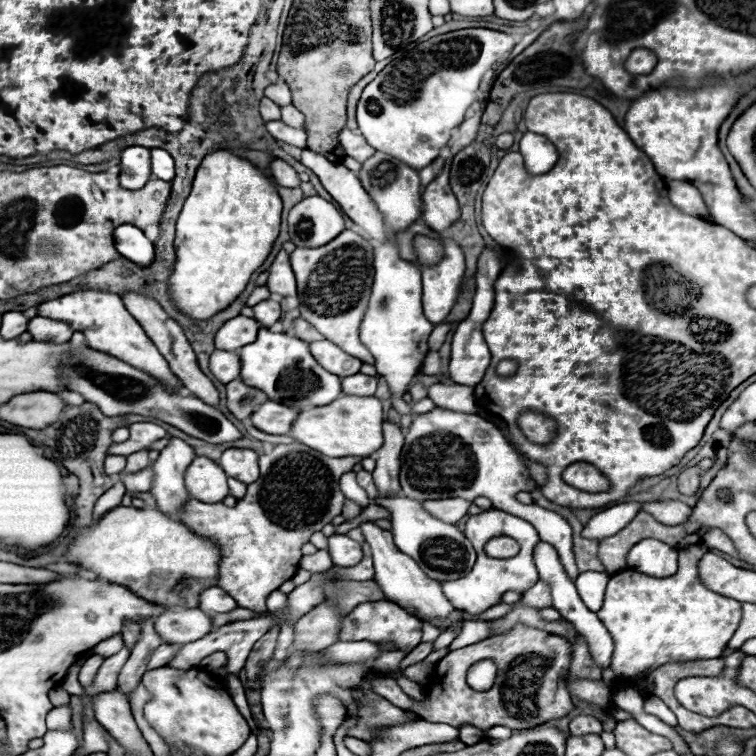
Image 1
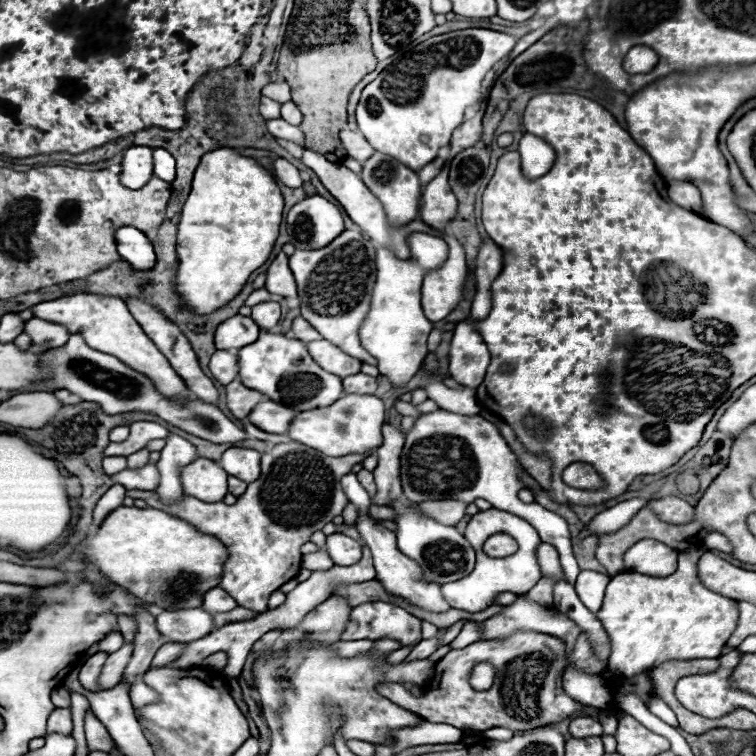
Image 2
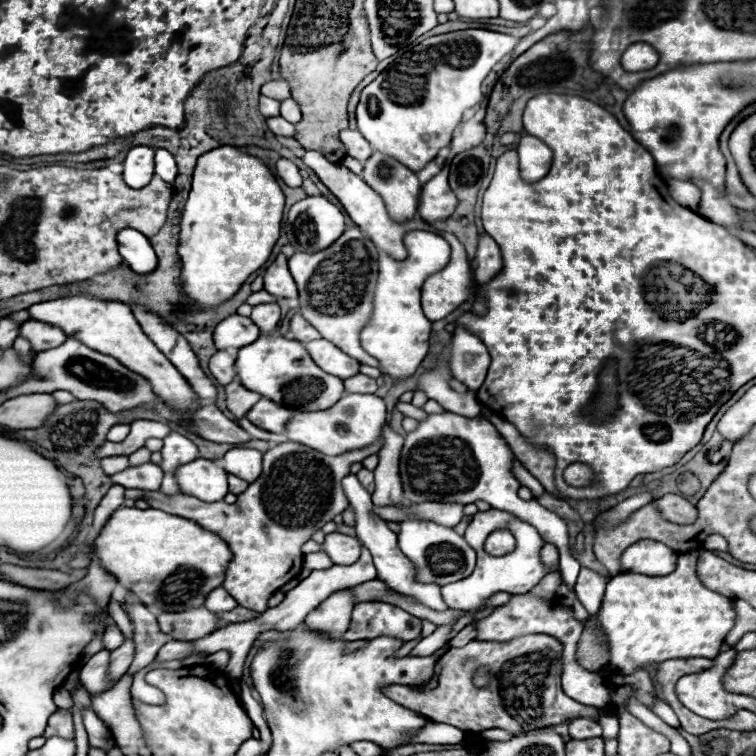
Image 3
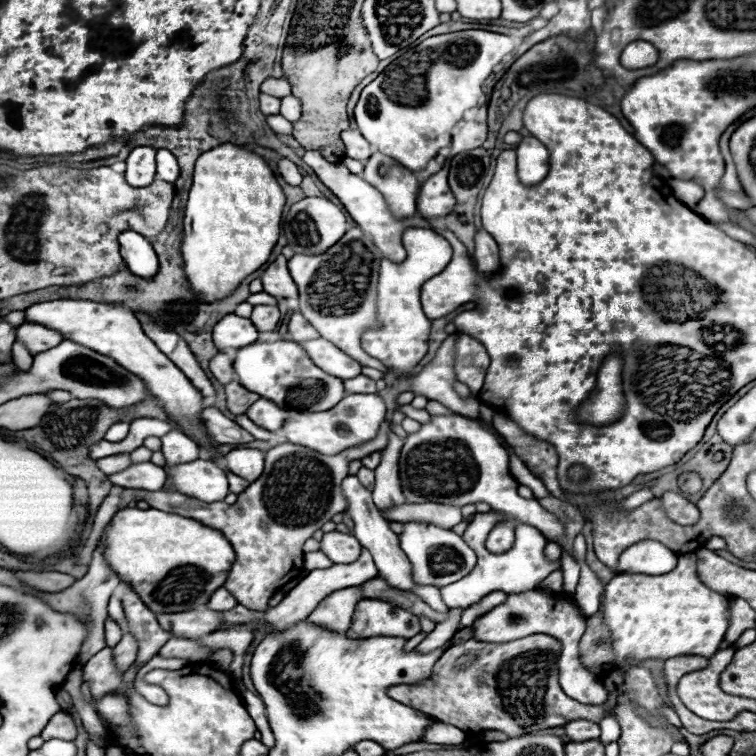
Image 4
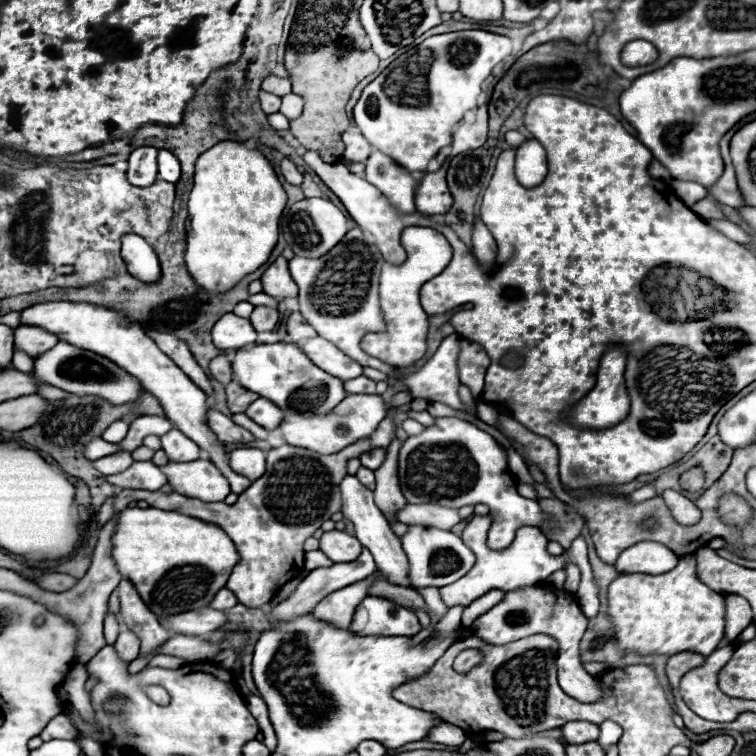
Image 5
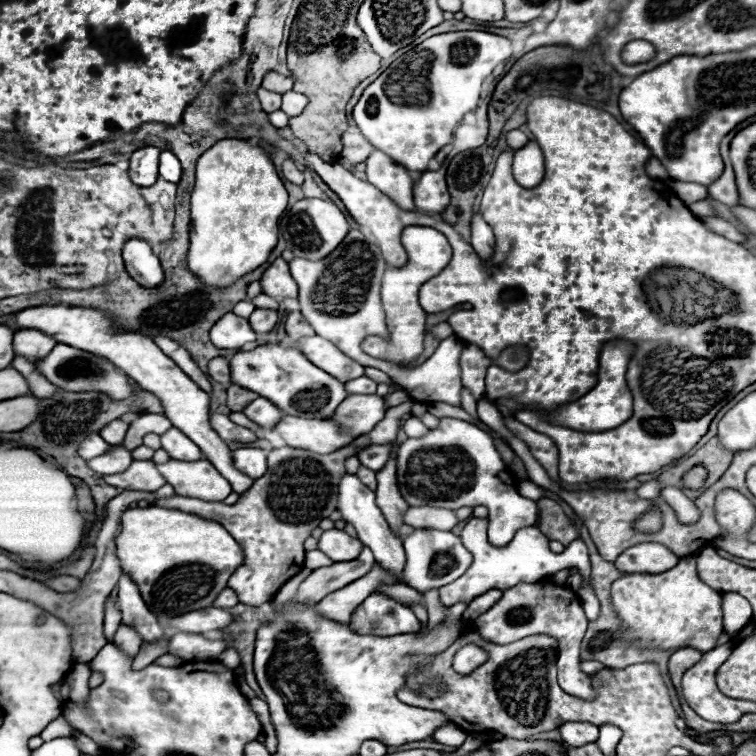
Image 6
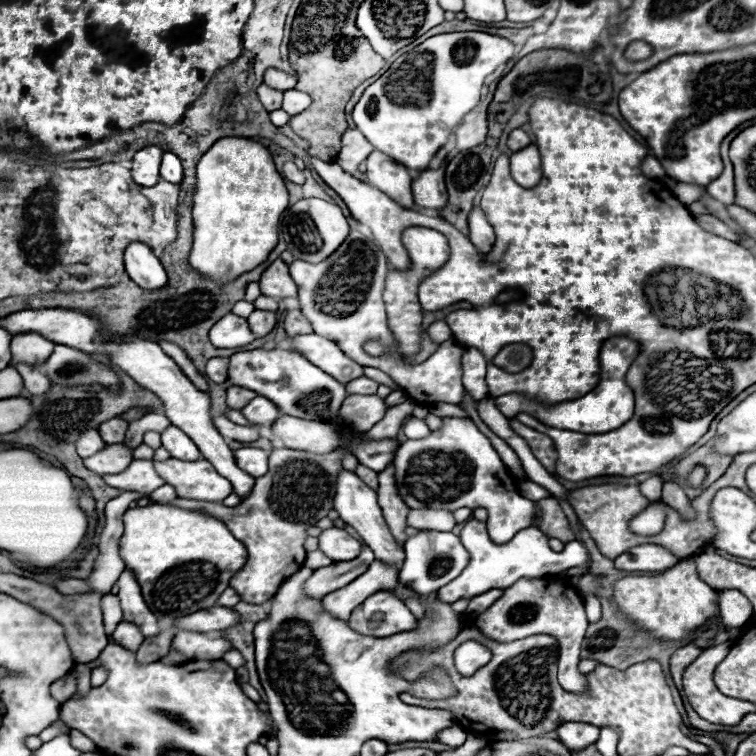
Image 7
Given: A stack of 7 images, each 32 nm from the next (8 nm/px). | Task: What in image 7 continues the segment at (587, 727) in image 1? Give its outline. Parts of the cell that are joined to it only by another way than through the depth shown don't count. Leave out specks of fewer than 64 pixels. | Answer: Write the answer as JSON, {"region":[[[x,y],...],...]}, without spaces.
{"region":[[[570,722],[570,724],[560,724],[556,728],[558,740],[568,748],[568,750],[582,750],[598,740],[600,730],[592,724],[584,722]]]}

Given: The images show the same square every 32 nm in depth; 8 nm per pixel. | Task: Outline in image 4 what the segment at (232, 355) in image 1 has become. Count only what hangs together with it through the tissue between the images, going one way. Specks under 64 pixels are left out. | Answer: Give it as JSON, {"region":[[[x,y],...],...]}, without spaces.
{"region":[[[220,352],[210,360],[210,372],[220,384],[228,384],[234,380],[234,368],[232,368],[232,356],[226,352]]]}

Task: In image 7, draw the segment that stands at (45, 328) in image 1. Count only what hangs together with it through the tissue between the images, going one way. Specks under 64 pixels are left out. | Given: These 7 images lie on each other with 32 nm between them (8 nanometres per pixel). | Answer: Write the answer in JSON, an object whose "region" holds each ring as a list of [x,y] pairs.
{"region":[[[20,334],[14,336],[10,342],[10,366],[16,368],[16,364],[28,364],[28,366],[42,366],[50,352],[54,350],[54,342],[42,338],[40,334]]]}

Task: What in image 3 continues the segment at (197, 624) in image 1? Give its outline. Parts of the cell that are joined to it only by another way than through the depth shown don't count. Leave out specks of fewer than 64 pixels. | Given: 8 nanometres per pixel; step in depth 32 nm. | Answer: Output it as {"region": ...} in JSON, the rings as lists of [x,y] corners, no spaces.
{"region":[[[202,608],[186,612],[162,612],[158,616],[160,630],[170,634],[174,640],[198,640],[216,630],[218,614]]]}

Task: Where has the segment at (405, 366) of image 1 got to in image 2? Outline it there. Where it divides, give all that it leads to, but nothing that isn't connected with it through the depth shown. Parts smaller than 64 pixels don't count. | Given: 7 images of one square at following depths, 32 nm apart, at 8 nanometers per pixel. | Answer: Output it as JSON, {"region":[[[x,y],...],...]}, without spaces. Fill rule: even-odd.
{"region":[[[420,232],[408,236],[410,260],[398,260],[390,250],[376,250],[378,278],[372,296],[372,308],[366,322],[360,328],[362,346],[378,360],[380,374],[386,374],[394,386],[406,384],[422,360],[428,354],[428,334],[432,332],[432,322],[422,314],[420,288],[422,276],[432,268],[440,268],[448,256],[448,244],[442,238]],[[396,400],[394,408],[402,414],[402,416],[412,416],[412,418],[418,418],[418,416],[424,416],[422,412],[416,410],[416,406],[412,406],[410,402],[402,402],[402,400]]]}

